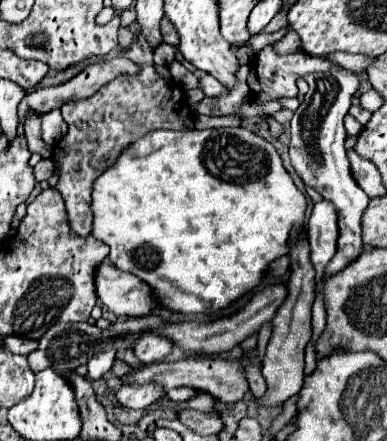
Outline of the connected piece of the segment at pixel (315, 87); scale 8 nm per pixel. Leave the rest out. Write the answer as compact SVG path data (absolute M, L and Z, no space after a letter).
M351 70L343 72L315 72L307 74L303 78L309 86L305 100L295 110L291 120L291 144L289 144L289 156L291 164L305 182L305 186L315 188L327 202L331 202L337 208L339 216L339 240L337 240L337 252L327 264L325 274L335 274L345 266L347 262L355 260L361 254L361 214L367 208L369 196L363 192L363 188L355 182L347 154L345 154L345 138L347 132L343 128L343 116L349 110L351 96L359 88L357 74Z

